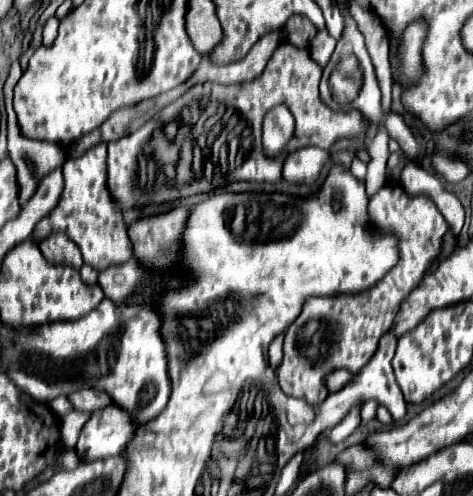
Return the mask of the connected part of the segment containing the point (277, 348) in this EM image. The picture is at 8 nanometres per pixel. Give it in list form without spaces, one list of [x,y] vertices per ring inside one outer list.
[[[279,335],[279,337],[269,345],[269,365],[271,365],[273,369],[279,367],[279,361],[281,361],[281,357],[283,357],[281,347],[283,347],[283,335]]]

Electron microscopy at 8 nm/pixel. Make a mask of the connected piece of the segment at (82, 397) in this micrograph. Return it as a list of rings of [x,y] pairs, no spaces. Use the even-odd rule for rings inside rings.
[[[93,387],[75,391],[69,399],[71,399],[71,403],[77,411],[85,411],[85,413],[93,413],[93,411],[103,409],[103,407],[113,403],[111,397],[107,397],[107,393],[103,393],[99,389],[93,389]]]

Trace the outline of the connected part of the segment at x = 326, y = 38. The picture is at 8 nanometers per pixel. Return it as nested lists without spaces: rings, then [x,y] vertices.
[[[327,29],[318,30],[310,45],[312,59],[324,68],[331,59],[333,49],[335,49],[335,39],[327,33]]]

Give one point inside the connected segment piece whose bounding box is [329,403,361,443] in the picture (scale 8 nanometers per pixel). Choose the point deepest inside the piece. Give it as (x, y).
(350, 422)

